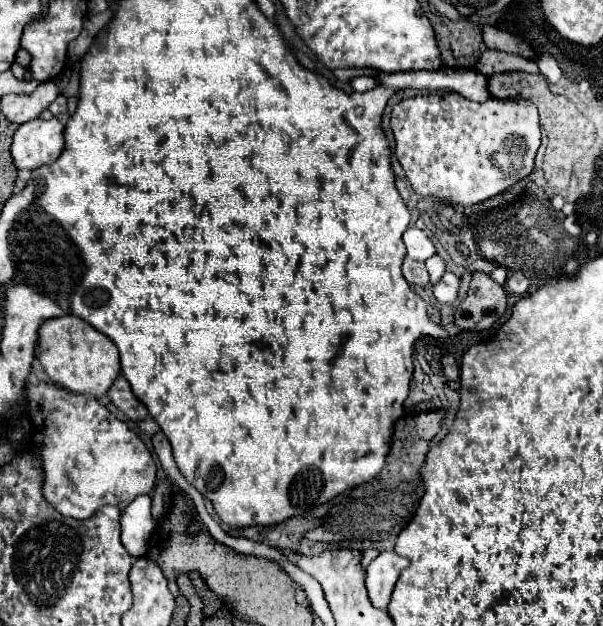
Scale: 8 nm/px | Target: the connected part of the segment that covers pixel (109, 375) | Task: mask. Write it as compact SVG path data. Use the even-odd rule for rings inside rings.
M75 315L53 317L41 323L35 349L45 373L61 387L91 397L103 397L111 381L119 375L119 351L109 337Z

